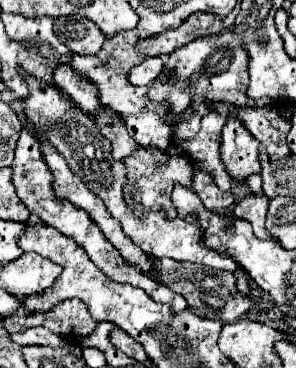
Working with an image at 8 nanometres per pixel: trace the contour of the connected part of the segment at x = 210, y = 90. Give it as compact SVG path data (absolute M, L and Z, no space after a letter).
M222 31L218 35L194 39L194 43L188 43L186 47L180 47L178 51L172 51L168 55L164 67L166 77L154 79L146 95L154 103L166 103L170 107L170 115L166 115L166 119L172 127L176 127L178 119L184 115L190 103L194 103L194 95L202 95L208 107L210 103L234 103L236 107L248 105L250 99L246 97L248 87L246 65L248 53L244 51L240 39L232 31Z

